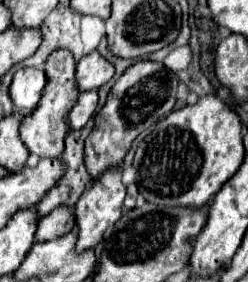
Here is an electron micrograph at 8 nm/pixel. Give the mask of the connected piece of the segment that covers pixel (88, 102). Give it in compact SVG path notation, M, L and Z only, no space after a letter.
M96 90L82 92L82 94L78 96L76 106L72 108L72 112L70 112L70 116L68 116L68 122L70 122L72 130L82 128L82 126L96 114L96 108L98 108L98 92L96 92Z

